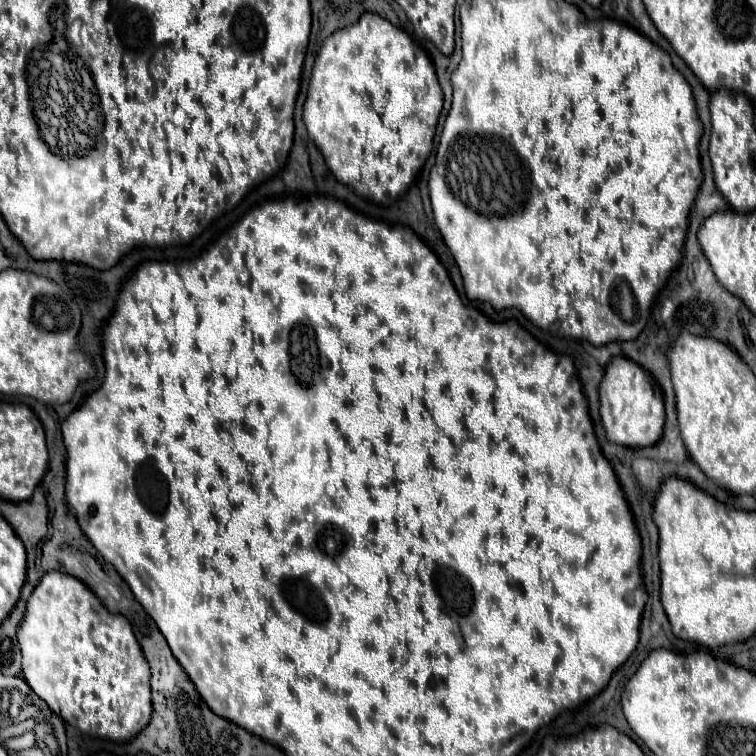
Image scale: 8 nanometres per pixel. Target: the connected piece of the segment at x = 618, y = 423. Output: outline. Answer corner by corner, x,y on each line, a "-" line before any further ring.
620,356
612,358
600,384
600,418
610,442
628,448
654,446
664,432
666,422
664,396
658,382
650,372
640,368
640,364

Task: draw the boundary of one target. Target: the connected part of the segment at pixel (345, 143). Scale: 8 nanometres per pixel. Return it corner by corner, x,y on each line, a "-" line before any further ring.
362,16
352,28
334,32
324,44
312,68
308,98
304,104
304,124
322,150
336,180
354,192
380,202
394,204
412,184
418,170
430,156
434,132
442,110
442,88
434,64
412,38
380,16

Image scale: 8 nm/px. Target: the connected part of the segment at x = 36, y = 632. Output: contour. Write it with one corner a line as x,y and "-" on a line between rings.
52,570
40,580
28,600
18,642
22,646
22,678
66,724
84,734
128,742
150,722
150,670
130,624
124,616
108,612
98,596
74,576

